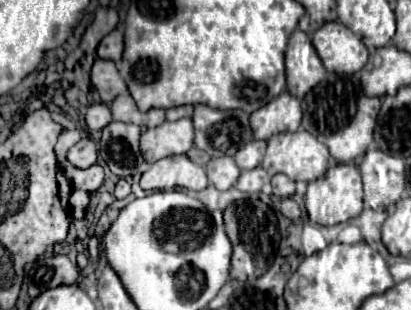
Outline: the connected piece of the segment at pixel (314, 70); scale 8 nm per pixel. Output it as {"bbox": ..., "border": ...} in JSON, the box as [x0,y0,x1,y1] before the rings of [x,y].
{"bbox":[286,30,326,98],"border":[[[294,30],[290,40],[288,40],[288,48],[286,48],[286,88],[290,94],[296,94],[296,98],[304,98],[306,92],[316,86],[318,82],[322,82],[326,78],[326,68],[316,52],[316,48],[312,46],[312,40],[306,32],[302,30]]]}

